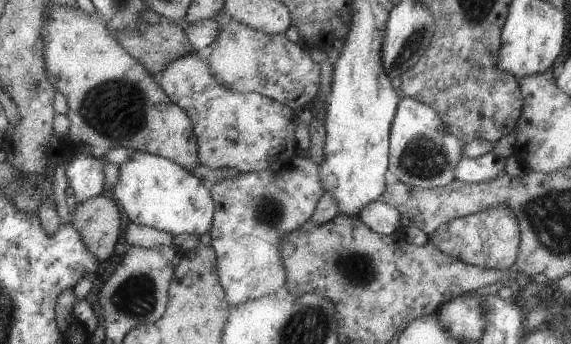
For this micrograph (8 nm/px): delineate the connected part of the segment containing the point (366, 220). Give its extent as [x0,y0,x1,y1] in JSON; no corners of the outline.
[358,199,403,235]

